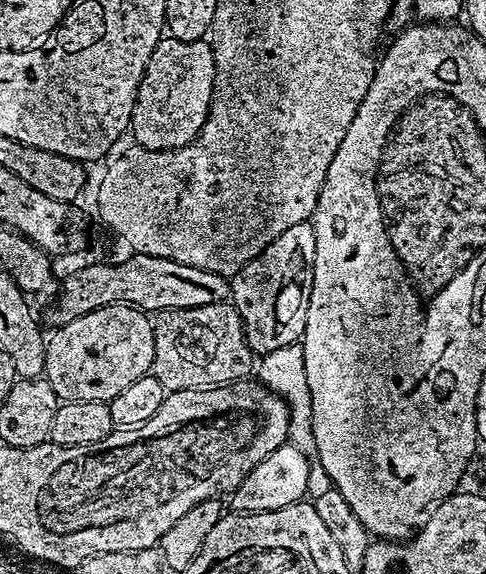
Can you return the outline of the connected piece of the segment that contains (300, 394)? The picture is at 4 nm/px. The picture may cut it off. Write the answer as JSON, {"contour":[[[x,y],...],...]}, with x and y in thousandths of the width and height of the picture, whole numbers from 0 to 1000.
{"contour":[[[609,596],[601,601],[586,603],[582,608],[562,610],[560,615],[547,617],[537,624],[529,646],[533,666],[560,678],[570,688],[595,706],[595,761],[593,768],[634,796],[634,852],[632,864],[646,873],[667,868],[685,854],[685,841],[667,814],[658,810],[656,784],[650,780],[650,765],[640,754],[642,747],[642,702],[640,686],[632,671],[632,650],[626,641],[626,605],[621,598]]]}

